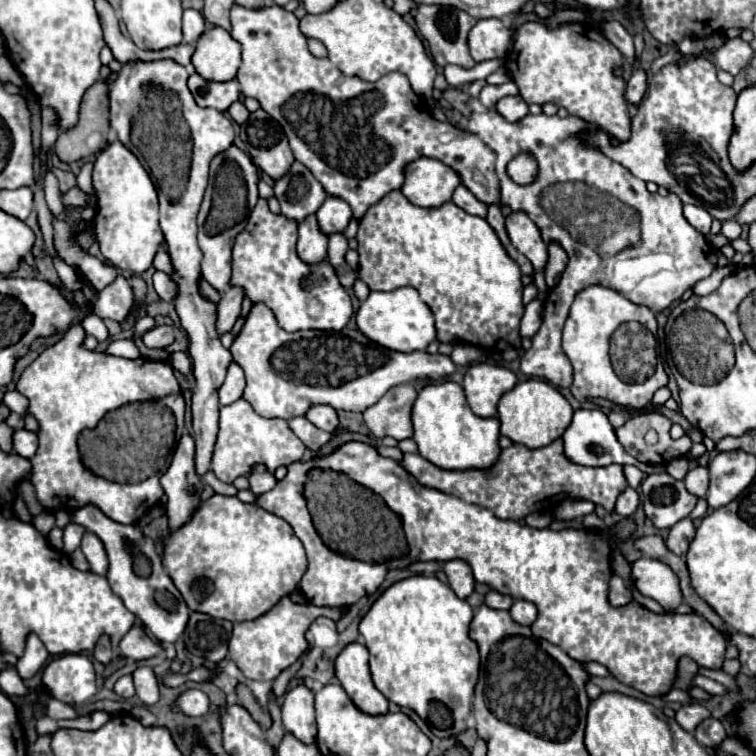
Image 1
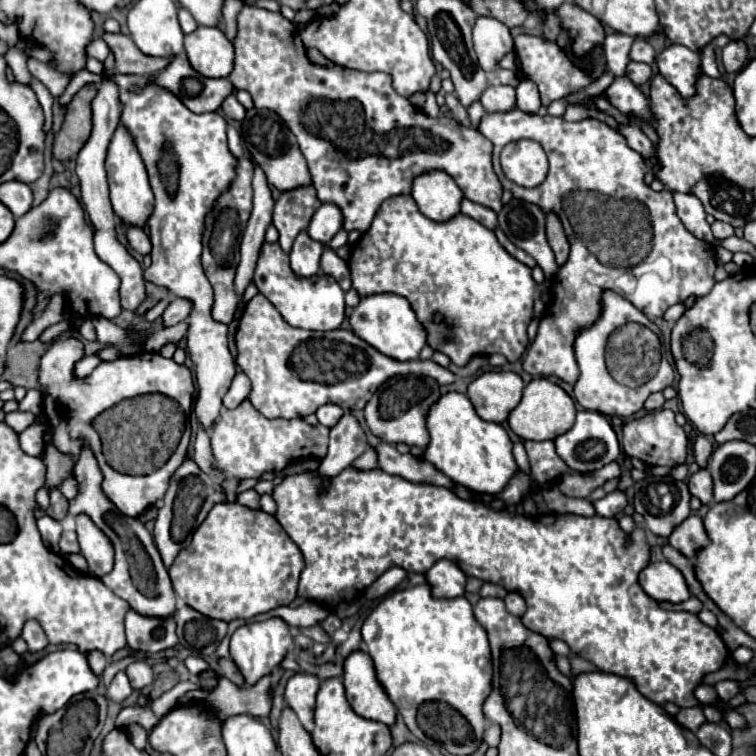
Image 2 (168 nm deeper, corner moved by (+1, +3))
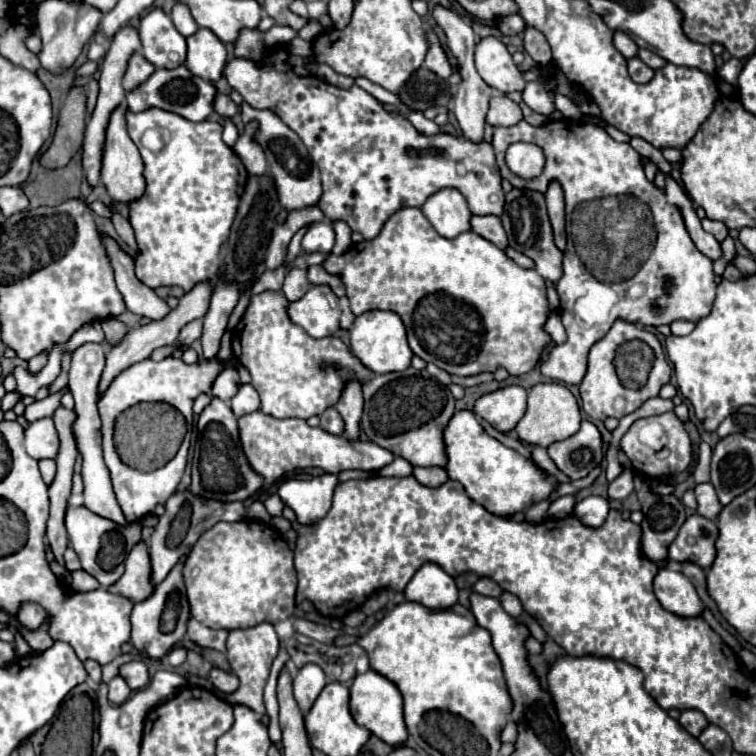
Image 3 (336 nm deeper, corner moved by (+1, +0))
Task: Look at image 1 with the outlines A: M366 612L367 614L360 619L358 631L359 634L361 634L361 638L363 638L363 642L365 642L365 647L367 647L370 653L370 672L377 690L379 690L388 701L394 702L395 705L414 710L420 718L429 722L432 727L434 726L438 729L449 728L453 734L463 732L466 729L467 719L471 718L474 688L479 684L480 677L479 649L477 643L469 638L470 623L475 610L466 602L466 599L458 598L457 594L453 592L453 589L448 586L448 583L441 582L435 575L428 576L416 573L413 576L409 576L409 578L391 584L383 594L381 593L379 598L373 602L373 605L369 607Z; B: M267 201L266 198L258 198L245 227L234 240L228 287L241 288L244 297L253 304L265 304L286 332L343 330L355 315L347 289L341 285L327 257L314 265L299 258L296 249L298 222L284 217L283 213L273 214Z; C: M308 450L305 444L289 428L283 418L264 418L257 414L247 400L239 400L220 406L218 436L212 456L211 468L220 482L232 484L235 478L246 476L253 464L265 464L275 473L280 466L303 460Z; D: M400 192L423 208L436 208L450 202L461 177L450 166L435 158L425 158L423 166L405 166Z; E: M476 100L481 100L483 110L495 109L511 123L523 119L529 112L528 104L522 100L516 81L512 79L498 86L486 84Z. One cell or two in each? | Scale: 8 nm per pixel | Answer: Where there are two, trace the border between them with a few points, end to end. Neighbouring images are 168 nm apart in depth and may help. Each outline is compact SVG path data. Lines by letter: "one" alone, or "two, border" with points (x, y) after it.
A: one
B: one
C: one
D: one
E: two, border (519, 95), (505, 95), (494, 105), (494, 108)

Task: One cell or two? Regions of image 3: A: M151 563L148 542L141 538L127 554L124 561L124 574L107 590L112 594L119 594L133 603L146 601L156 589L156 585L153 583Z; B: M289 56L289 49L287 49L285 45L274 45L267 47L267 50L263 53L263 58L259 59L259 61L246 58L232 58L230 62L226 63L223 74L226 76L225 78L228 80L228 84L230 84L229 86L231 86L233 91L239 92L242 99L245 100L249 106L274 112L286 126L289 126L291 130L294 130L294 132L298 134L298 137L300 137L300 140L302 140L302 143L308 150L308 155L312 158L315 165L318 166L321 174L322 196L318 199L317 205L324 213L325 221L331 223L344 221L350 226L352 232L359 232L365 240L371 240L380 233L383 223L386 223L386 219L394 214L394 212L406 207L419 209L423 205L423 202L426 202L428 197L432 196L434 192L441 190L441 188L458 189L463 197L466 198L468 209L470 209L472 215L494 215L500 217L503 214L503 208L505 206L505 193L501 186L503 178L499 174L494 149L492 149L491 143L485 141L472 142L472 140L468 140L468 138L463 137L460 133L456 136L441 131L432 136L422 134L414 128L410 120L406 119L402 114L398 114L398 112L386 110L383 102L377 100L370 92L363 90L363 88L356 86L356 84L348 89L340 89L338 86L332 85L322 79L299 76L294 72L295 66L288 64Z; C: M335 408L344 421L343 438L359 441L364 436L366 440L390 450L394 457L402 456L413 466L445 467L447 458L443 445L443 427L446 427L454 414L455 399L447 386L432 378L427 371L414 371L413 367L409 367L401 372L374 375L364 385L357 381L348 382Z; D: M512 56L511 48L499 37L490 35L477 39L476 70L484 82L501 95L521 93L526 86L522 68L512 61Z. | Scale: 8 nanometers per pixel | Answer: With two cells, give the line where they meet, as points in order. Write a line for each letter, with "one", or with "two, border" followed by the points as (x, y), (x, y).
A: one
B: one
C: two, border (362, 385), (362, 413), (359, 421), (362, 435)
D: one

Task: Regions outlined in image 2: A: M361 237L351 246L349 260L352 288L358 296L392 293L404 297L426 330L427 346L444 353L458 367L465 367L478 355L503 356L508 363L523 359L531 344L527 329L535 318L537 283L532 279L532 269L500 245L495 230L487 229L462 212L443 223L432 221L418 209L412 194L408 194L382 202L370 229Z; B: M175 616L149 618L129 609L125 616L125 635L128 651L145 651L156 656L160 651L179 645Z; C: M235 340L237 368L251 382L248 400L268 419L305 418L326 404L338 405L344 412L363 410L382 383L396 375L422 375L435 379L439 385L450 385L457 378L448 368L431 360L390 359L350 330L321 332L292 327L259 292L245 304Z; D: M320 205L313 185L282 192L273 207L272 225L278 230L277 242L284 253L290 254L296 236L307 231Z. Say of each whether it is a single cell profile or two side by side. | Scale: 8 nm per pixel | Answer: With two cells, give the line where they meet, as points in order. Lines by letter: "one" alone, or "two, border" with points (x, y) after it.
A: one
B: one
C: one
D: one

